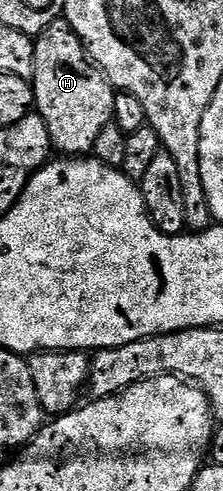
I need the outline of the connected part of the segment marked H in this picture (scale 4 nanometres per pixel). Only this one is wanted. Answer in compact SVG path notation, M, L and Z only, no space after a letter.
M65 18L53 20L34 40L34 108L48 126L51 145L70 158L93 153L96 138L114 118L116 89L91 60L82 40Z

